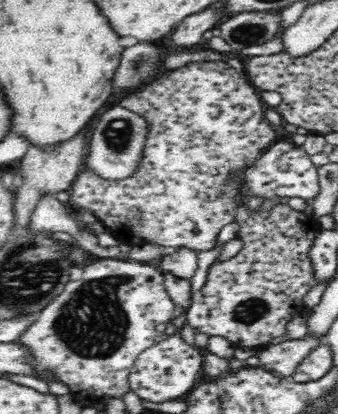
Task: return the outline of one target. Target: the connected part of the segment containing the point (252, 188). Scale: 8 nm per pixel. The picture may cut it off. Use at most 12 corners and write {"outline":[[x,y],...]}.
{"outline":[[289,139],[242,172],[244,196],[316,199],[317,168]]}

